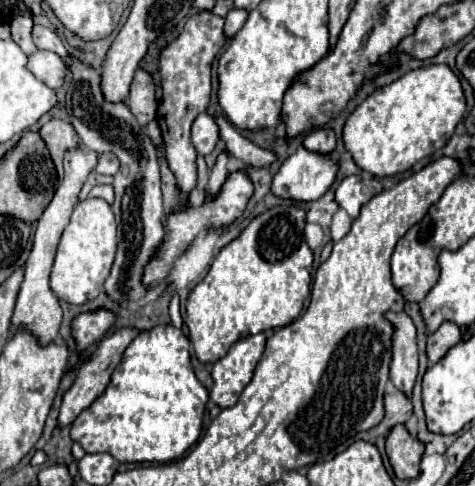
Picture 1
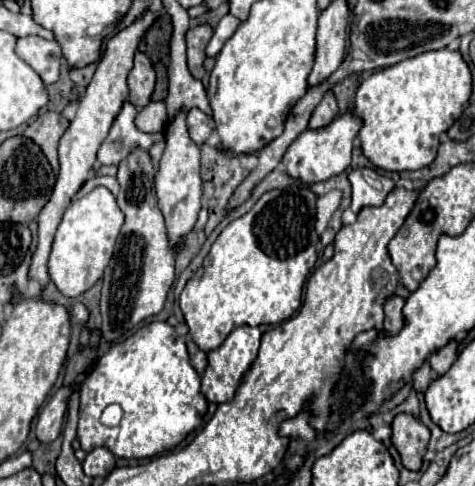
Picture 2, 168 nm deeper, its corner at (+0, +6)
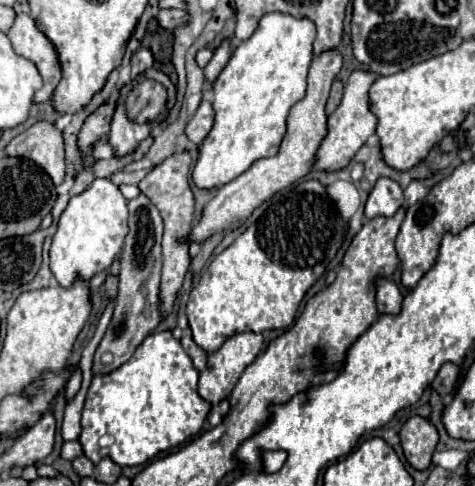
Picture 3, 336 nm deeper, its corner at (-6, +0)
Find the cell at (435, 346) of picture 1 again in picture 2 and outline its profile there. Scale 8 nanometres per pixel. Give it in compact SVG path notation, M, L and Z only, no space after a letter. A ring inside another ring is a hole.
M449 340L443 348L435 350L429 356L429 364L441 376L441 374L445 374L451 368L451 364L455 362L455 358L457 358L457 340Z

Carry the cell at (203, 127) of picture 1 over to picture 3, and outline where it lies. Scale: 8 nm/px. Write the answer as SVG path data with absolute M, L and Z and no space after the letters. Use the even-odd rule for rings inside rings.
M203 100L201 106L197 108L195 116L191 118L191 122L187 124L185 128L185 134L187 138L193 142L193 144L201 144L205 140L205 136L209 134L211 126L213 126L213 118L215 118L215 112L213 112L213 106L209 100Z

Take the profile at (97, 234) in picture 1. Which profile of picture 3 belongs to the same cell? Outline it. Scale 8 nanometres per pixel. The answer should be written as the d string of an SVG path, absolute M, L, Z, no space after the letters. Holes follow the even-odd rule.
M95 178L91 186L73 196L63 210L51 242L51 272L55 280L69 288L75 278L91 280L101 270L109 268L121 252L127 236L127 200L109 178Z

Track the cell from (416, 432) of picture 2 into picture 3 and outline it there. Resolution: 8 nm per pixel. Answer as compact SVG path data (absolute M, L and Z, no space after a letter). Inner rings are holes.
M413 416L403 424L399 438L401 438L401 446L407 462L417 470L429 468L431 456L439 442L437 428L427 418Z

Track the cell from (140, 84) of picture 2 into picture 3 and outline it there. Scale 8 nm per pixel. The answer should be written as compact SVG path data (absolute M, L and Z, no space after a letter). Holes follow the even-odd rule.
M139 48L131 56L131 78L137 78L141 72L145 72L149 66L153 66L153 54L147 48Z

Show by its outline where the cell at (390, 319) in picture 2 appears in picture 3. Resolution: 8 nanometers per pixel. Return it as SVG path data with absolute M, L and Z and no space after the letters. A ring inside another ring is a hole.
M375 278L375 304L381 314L397 314L401 310L403 296L393 280Z

